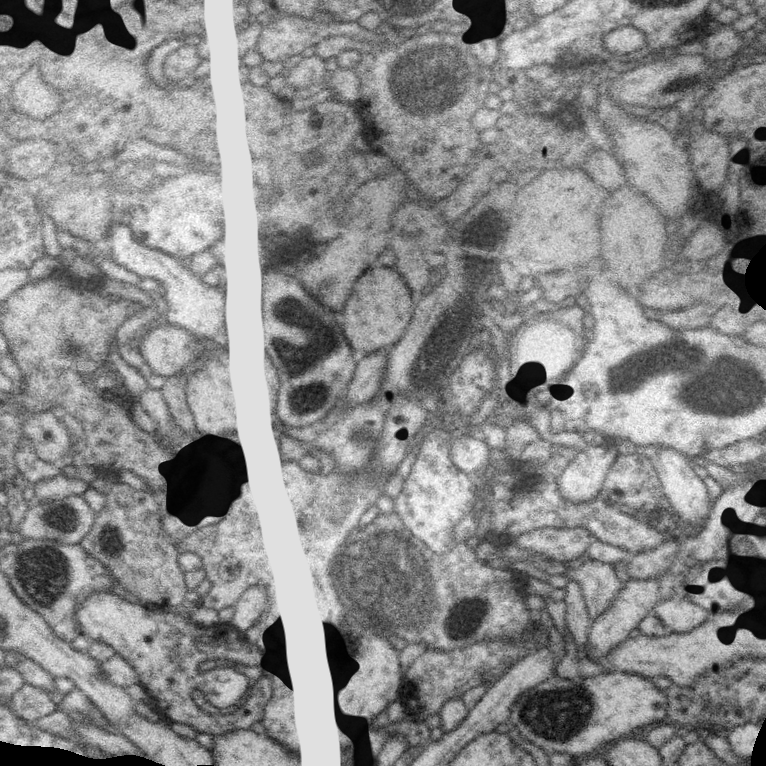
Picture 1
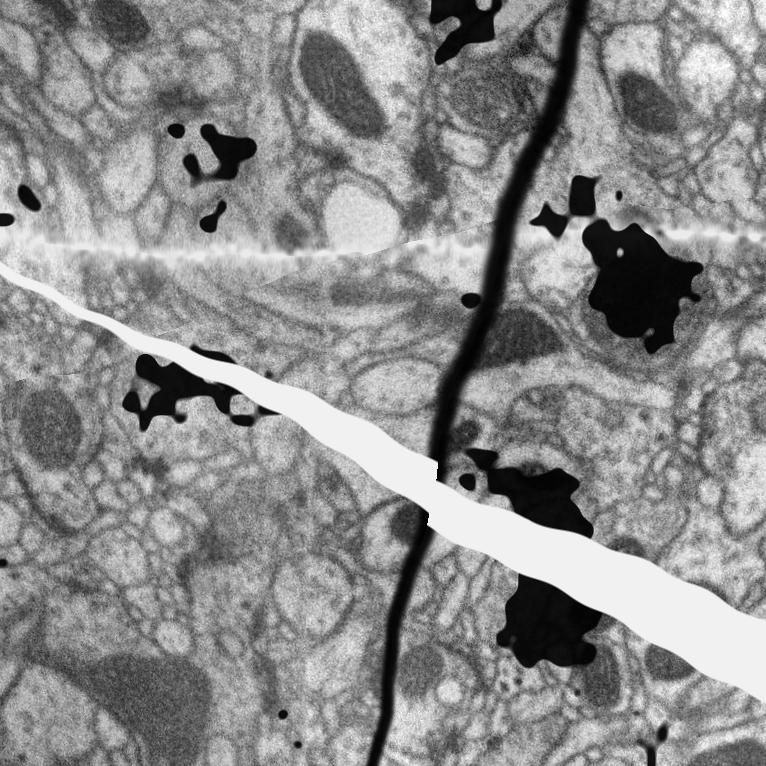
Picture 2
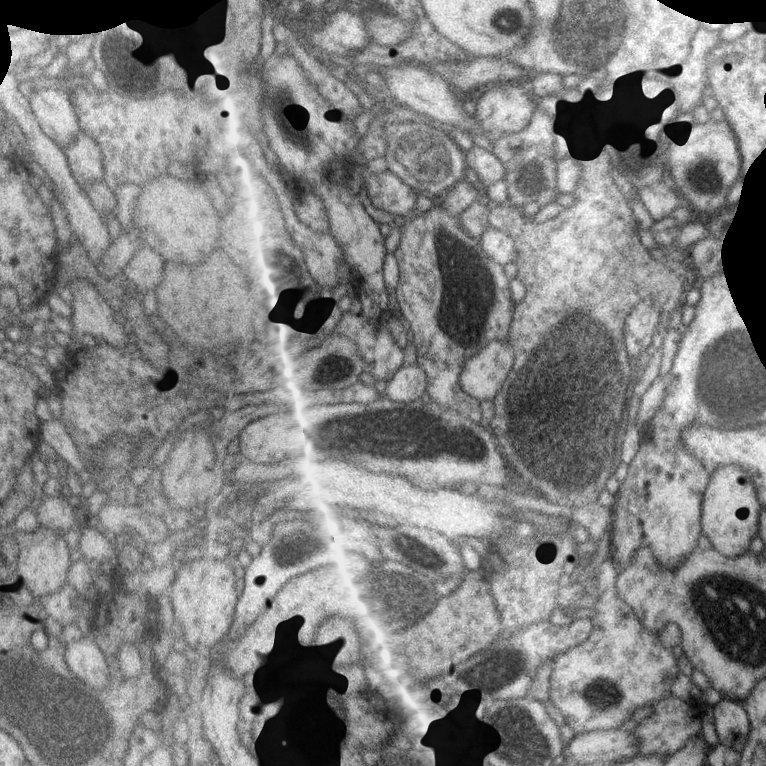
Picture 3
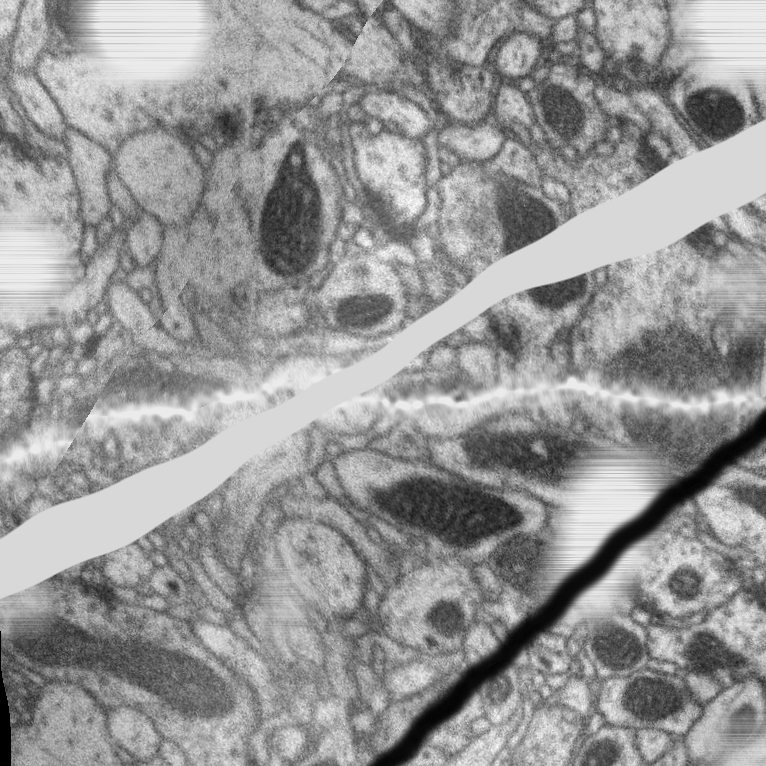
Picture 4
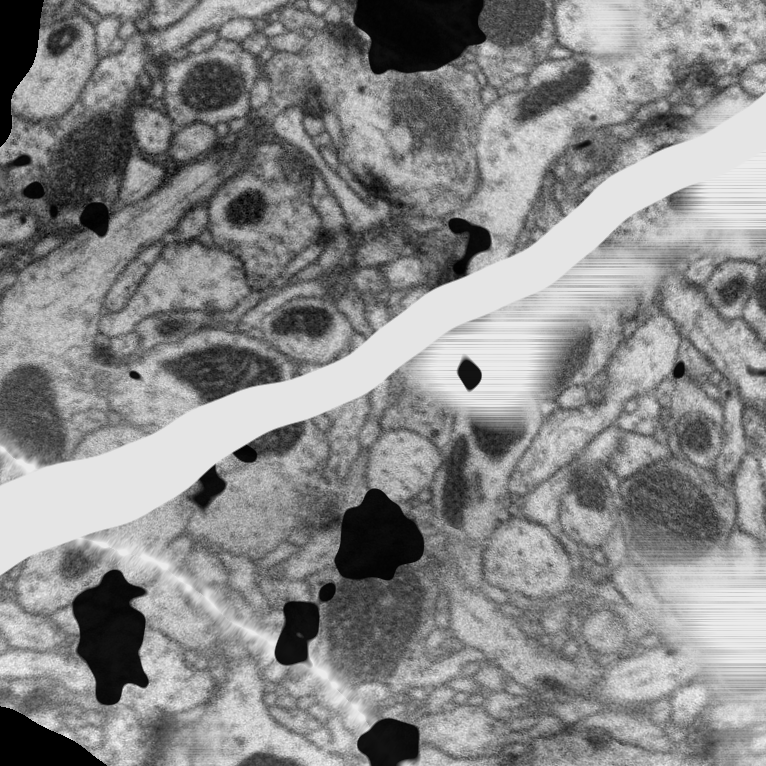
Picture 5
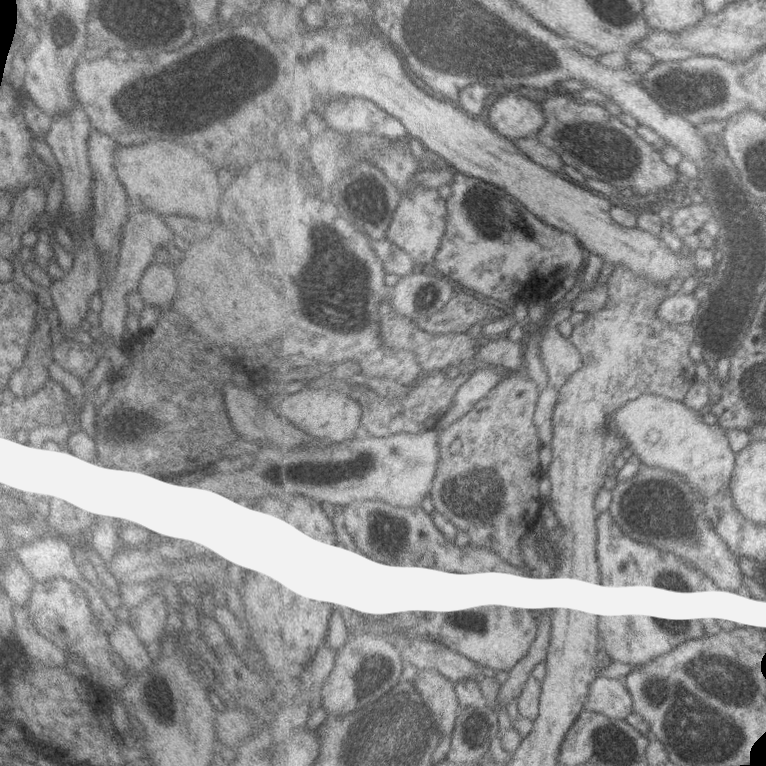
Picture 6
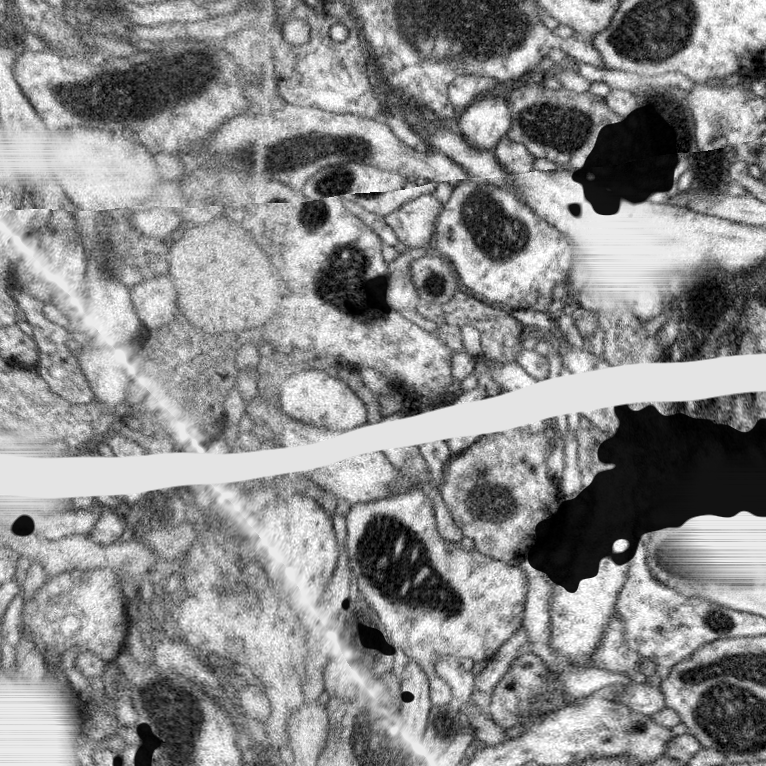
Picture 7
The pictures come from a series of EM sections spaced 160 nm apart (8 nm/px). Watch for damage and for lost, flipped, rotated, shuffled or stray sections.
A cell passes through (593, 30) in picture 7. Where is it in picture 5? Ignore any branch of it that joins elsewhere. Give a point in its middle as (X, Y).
(46, 72)

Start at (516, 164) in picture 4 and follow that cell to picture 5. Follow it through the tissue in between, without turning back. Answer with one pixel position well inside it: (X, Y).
(263, 214)

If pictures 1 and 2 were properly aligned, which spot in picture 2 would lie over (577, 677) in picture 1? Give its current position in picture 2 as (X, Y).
(629, 116)

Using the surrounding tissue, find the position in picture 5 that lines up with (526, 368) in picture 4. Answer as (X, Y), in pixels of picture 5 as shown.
(376, 232)

